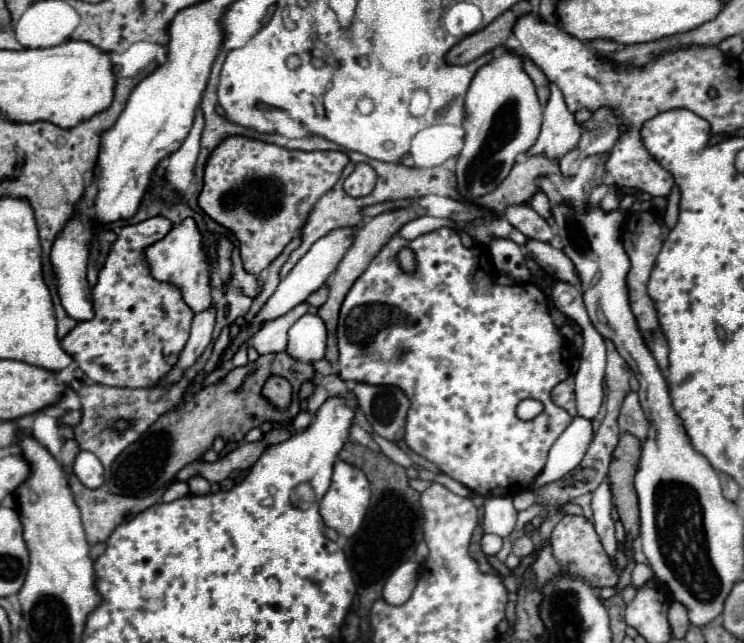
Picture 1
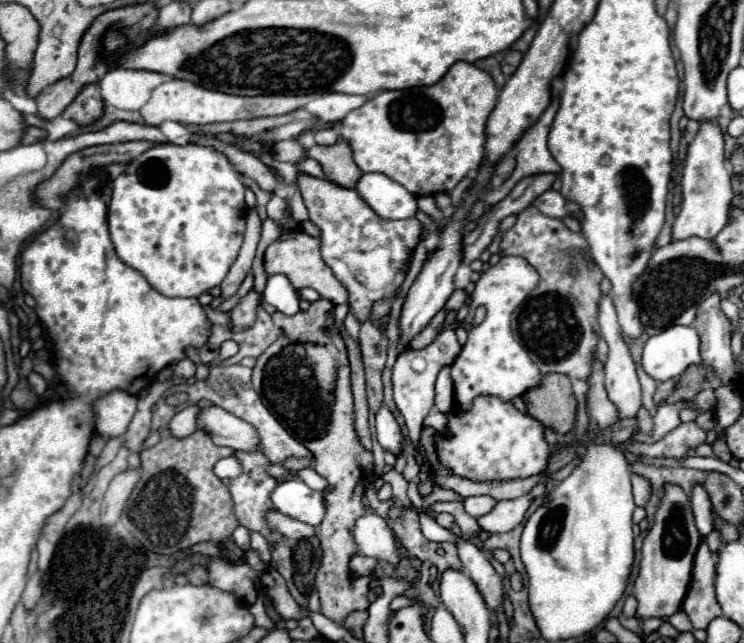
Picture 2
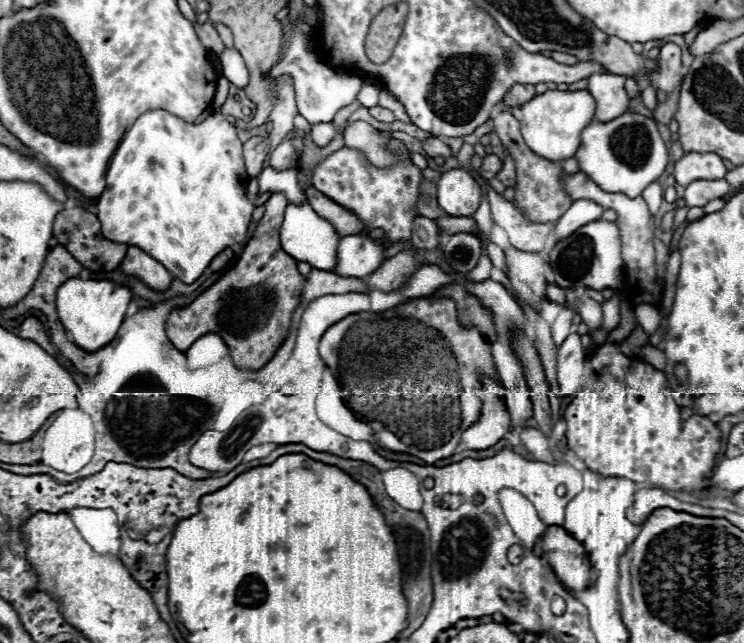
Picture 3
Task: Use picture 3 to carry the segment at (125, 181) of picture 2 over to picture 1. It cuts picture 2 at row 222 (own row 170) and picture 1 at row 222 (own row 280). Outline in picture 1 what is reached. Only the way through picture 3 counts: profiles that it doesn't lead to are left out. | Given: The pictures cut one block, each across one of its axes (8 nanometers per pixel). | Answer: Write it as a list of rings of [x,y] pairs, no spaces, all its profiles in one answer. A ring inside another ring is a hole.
[[[186,218],[182,224],[174,226],[166,238],[146,248],[146,258],[152,268],[152,276],[160,282],[172,282],[182,290],[184,302],[194,314],[204,312],[212,306],[210,296],[210,264],[206,252],[202,250],[202,236],[192,218]]]

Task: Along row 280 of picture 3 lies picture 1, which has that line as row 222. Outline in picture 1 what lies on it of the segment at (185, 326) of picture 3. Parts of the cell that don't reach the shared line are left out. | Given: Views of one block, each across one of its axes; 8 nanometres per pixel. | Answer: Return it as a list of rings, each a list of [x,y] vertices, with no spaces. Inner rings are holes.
[[[228,136],[210,152],[198,206],[236,236],[244,270],[260,274],[300,234],[312,206],[338,182],[346,164],[344,152],[300,152],[254,138]]]

